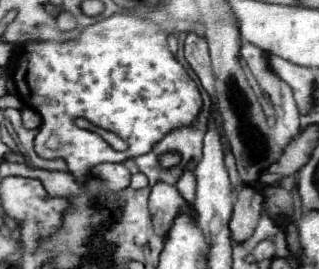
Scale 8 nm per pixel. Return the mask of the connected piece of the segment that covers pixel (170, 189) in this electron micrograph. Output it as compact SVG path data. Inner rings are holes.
M158 182L150 194L150 214L154 230L162 240L168 236L168 226L172 226L172 218L176 218L180 210L192 210L192 218L196 218L194 206L188 206L188 202L176 194L174 186Z

